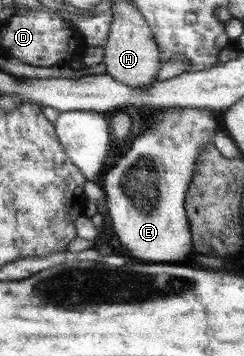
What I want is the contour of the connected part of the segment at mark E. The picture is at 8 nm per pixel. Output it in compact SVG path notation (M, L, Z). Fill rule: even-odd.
M185 107L155 108L143 123L142 132L130 143L130 148L118 159L105 176L101 188L107 199L107 215L121 243L121 252L130 251L132 259L154 263L187 264L193 251L192 232L189 228L185 198L194 178L199 153L207 143L213 143L220 125L209 109Z

